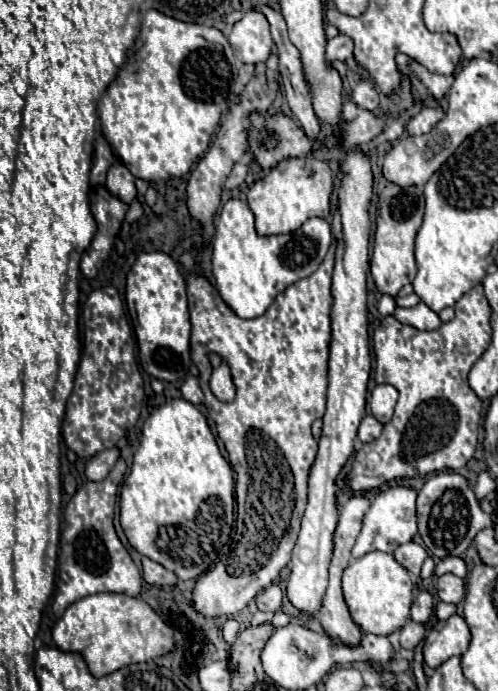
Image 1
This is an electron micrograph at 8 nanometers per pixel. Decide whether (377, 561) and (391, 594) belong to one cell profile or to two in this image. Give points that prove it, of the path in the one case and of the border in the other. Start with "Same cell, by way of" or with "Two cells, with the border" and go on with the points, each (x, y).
Same cell, by way of (383, 578)

